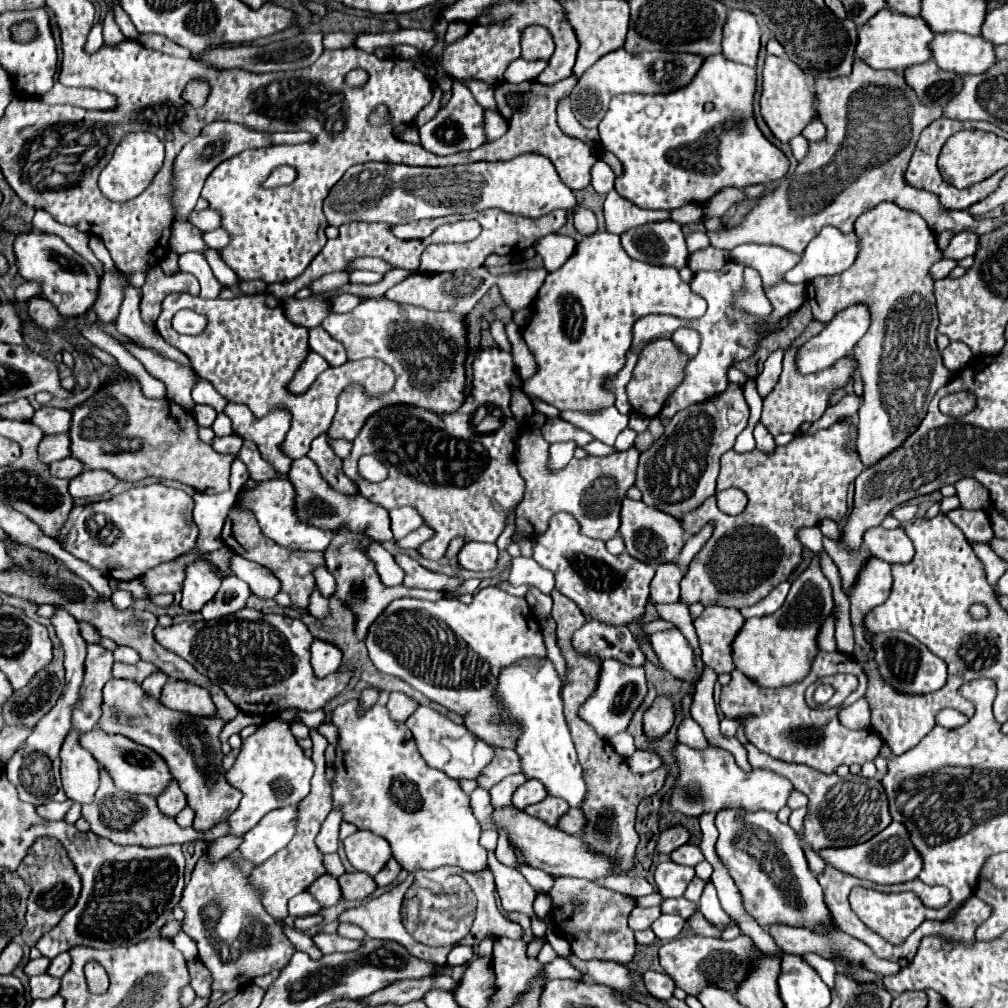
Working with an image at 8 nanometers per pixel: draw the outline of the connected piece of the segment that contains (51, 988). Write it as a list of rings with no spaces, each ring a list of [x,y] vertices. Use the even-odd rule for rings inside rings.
[[[48,974],[30,978],[30,996],[32,998],[50,998],[58,994],[58,988],[60,988],[60,978],[52,978]]]

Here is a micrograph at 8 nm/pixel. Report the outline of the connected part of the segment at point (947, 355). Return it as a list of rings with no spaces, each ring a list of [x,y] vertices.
[[[950,342],[946,350],[942,350],[942,360],[944,366],[952,372],[958,374],[970,360],[972,360],[972,350],[964,342]]]

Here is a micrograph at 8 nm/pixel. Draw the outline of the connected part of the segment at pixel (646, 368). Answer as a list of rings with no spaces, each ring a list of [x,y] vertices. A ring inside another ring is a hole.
[[[654,340],[642,348],[638,354],[636,368],[632,372],[632,378],[628,382],[628,402],[636,414],[654,418],[660,414],[666,398],[674,392],[674,388],[684,378],[684,366],[688,358],[678,352],[678,348],[672,344],[672,340]]]

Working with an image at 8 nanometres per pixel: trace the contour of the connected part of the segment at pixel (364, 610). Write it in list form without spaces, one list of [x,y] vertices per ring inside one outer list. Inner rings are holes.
[[[346,526],[338,528],[332,532],[334,538],[328,544],[328,548],[324,550],[324,560],[326,560],[326,568],[328,572],[336,578],[336,590],[334,590],[334,598],[344,600],[348,610],[354,614],[354,634],[358,640],[366,640],[368,636],[368,628],[370,624],[378,618],[378,614],[396,598],[400,596],[414,596],[414,598],[424,598],[424,600],[440,600],[444,594],[438,590],[416,590],[416,588],[408,588],[404,584],[398,586],[384,586],[374,562],[368,558],[366,548],[370,546],[370,538],[366,534],[360,532],[352,532]]]

